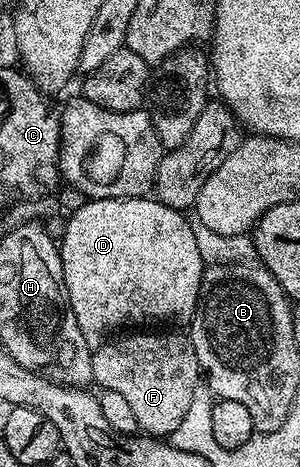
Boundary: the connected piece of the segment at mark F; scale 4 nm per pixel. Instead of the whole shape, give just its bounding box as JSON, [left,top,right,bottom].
[92,333,202,437]

